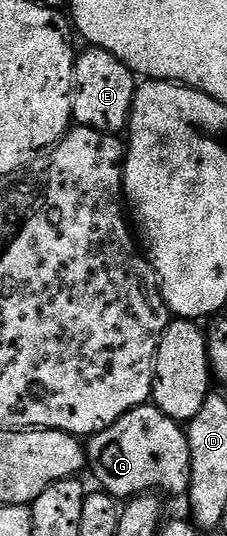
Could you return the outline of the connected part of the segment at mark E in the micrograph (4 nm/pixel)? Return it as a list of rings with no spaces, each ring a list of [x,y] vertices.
[[[89,47],[76,56],[73,85],[73,118],[80,126],[110,133],[121,133],[128,128],[139,83],[123,61],[103,49]]]

